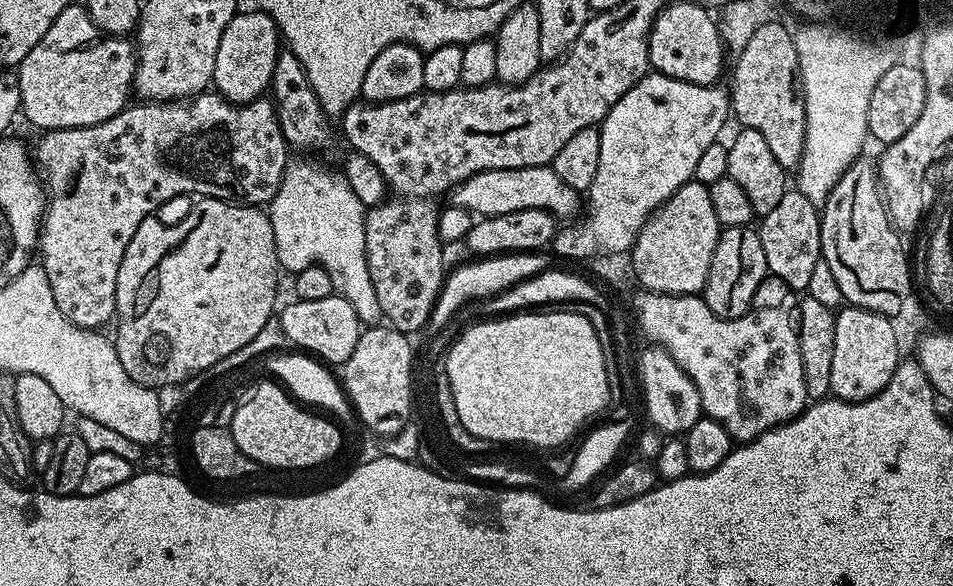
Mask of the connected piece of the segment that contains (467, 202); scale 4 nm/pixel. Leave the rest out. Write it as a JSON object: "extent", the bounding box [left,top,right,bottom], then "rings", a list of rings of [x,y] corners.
{"extent":[450,166,582,218],"rings":[[[530,166],[529,168],[499,168],[486,170],[474,174],[464,180],[450,193],[453,205],[464,207],[469,213],[477,217],[497,216],[510,214],[514,210],[546,210],[557,218],[572,216],[576,211],[581,211],[582,196],[575,192],[550,166]]]}

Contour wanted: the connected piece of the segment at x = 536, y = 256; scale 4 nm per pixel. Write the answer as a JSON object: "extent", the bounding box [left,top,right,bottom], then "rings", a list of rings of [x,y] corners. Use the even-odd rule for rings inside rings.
{"extent":[427,251,549,333],"rings":[[[539,251],[510,252],[499,256],[472,258],[469,261],[469,264],[460,264],[453,272],[451,269],[445,275],[444,284],[440,288],[440,297],[432,307],[427,323],[427,327],[432,328],[433,333],[440,332],[442,326],[446,326],[446,322],[450,322],[450,318],[454,318],[456,311],[464,305],[471,304],[473,300],[486,300],[496,296],[499,292],[504,292],[549,267],[547,258]]]}

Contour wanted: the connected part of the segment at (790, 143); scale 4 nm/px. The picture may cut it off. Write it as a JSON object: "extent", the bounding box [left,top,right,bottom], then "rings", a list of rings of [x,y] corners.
{"extent":[730,22,806,170],"rings":[[[778,22],[758,27],[750,37],[746,48],[735,57],[736,65],[732,68],[732,88],[730,87],[730,112],[737,120],[737,125],[758,130],[762,139],[770,145],[774,158],[786,170],[794,170],[800,164],[804,153],[806,138],[806,110],[802,93],[798,87],[798,54],[793,33]]]}

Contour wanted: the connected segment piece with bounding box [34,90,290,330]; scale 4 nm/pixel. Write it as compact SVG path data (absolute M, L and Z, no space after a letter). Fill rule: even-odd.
M205 90L182 100L134 104L101 124L45 131L37 135L36 148L34 144L34 164L46 193L38 260L46 270L46 278L50 278L58 310L80 328L100 330L115 317L118 266L122 266L134 230L145 218L159 213L159 208L175 196L271 205L274 194L278 194L280 177L290 163L290 148L284 142L271 99L232 104L219 92Z

